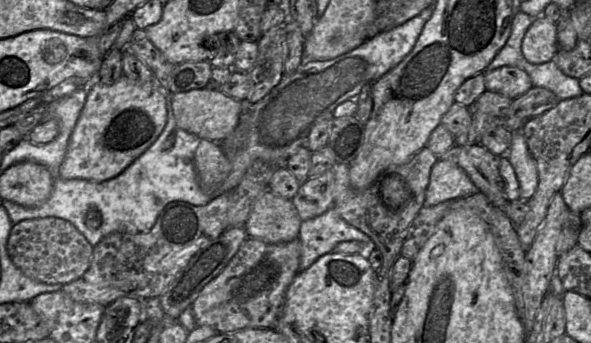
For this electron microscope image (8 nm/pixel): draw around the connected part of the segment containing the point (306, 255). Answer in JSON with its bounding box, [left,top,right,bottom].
[298,206,376,272]

